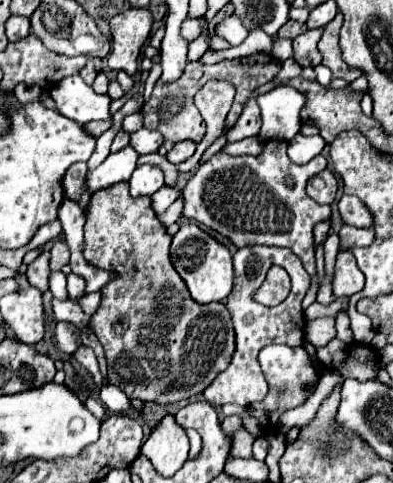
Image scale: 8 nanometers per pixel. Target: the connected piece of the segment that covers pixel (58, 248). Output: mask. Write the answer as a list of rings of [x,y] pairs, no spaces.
[[[55,243],[55,245],[51,247],[49,264],[51,271],[58,271],[58,269],[64,266],[64,261],[67,261],[67,257],[69,257],[67,251],[69,251],[69,248],[65,243]]]

